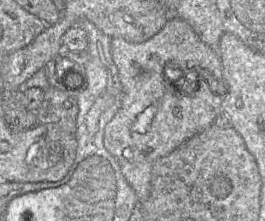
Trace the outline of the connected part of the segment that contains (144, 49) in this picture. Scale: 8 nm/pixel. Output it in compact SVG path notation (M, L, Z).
M172 16L157 34L145 42L130 43L120 37L111 37L111 54L118 69L123 98L119 110L105 126L104 147L117 160L123 176L137 195L139 205L150 195L155 162L209 128L222 111L226 84L220 45L218 53L199 38L189 23Z

